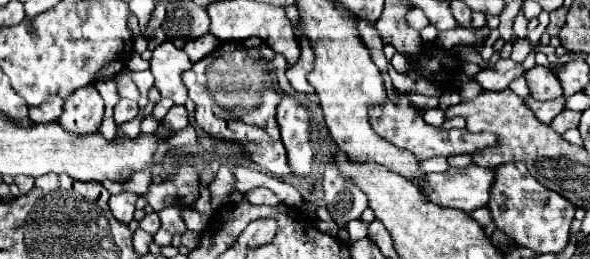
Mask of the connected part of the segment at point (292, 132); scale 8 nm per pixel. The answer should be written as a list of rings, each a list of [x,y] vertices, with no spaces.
[[[285,94],[277,108],[277,122],[293,174],[307,176],[313,164],[313,148],[309,142],[309,110],[293,96]]]

